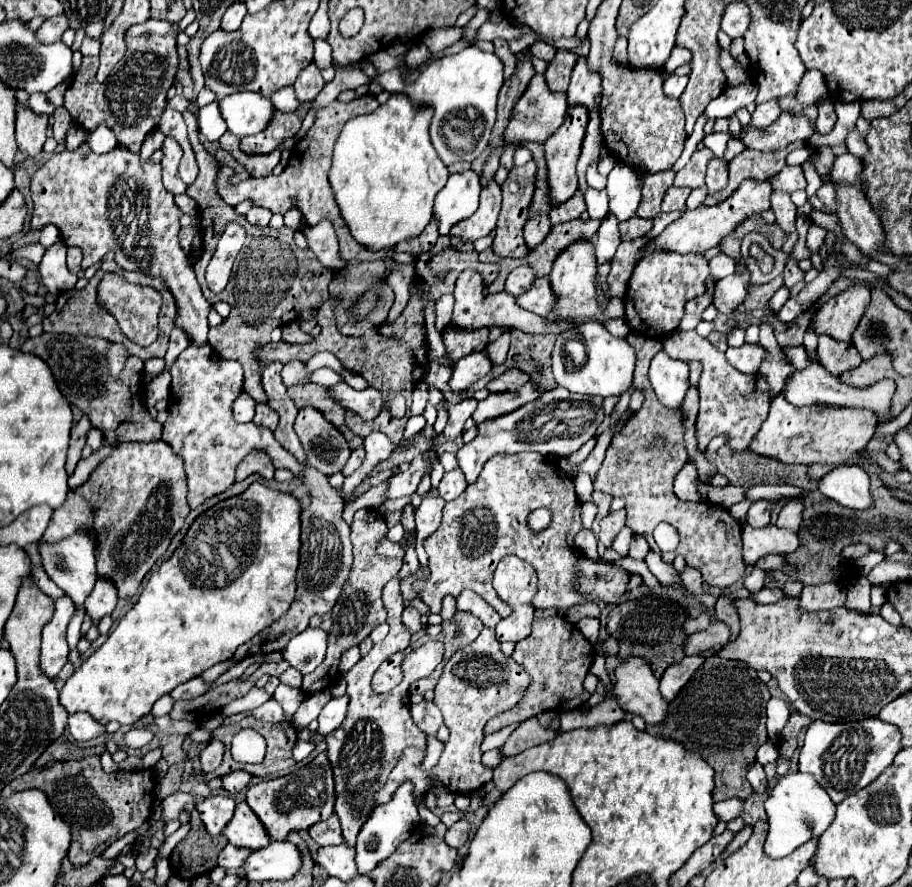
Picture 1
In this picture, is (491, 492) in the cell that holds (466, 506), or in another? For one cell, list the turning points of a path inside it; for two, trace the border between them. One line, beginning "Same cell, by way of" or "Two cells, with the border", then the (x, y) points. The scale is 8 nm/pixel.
Same cell, by way of (481, 501)

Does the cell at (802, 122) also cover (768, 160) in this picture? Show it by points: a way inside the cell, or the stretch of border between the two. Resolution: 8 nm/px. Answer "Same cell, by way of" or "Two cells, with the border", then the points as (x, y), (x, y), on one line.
Two cells, with the border (747, 148), (758, 151), (775, 151), (784, 149), (784, 147), (797, 140), (806, 142)

